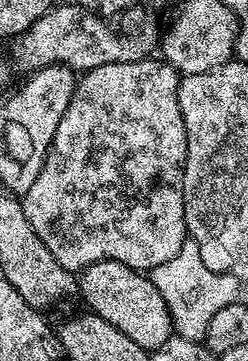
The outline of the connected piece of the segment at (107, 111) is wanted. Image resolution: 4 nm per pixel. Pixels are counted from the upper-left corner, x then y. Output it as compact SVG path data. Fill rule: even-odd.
M147 57L140 61L100 65L96 69L85 72L75 82L74 96L70 98L68 109L64 109L64 117L60 117L60 125L56 125L56 133L51 135L50 142L45 148L40 173L36 173L36 181L32 181L32 189L28 189L28 193L21 196L24 217L28 217L28 225L36 229L36 237L40 237L44 245L48 245L48 253L52 253L52 257L56 257L56 261L64 265L64 269L81 273L85 267L96 261L111 259L128 265L133 271L149 273L156 265L164 265L164 261L172 261L172 257L176 257L176 253L180 253L182 246L188 242L182 196L188 137L184 133L184 117L180 113L178 100L179 78L178 70L165 59Z

